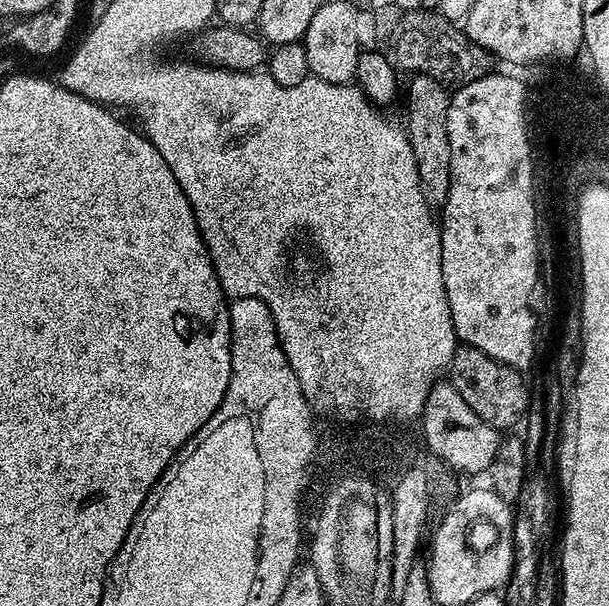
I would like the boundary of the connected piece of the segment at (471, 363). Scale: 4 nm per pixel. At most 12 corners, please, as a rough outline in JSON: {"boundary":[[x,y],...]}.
{"boundary":[[456,345],[449,381],[500,432],[527,410],[520,371]]}

